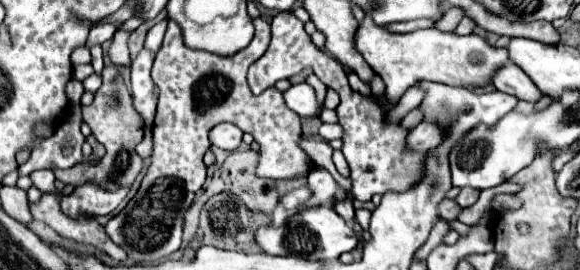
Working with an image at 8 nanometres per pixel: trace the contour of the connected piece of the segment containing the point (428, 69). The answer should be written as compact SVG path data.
M369 16L359 24L355 46L365 62L383 78L387 86L385 98L389 104L395 104L417 80L433 80L461 88L483 88L491 82L497 68L511 62L505 48L495 48L475 34L459 36L455 32L441 32L435 26L409 34L393 34L377 26Z

